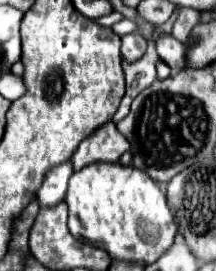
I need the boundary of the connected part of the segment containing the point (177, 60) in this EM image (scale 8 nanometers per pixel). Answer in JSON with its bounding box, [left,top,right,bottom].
[156,34,186,70]

